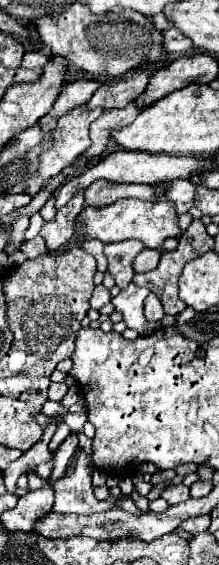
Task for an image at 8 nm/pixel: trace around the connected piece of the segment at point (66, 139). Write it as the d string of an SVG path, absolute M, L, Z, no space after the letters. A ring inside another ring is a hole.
M78 105L74 107L74 111L58 119L58 125L54 129L54 147L40 155L40 175L38 179L28 181L26 193L38 193L46 179L58 175L90 147L90 123L98 119L98 115L102 115L100 107L88 109L86 105Z

